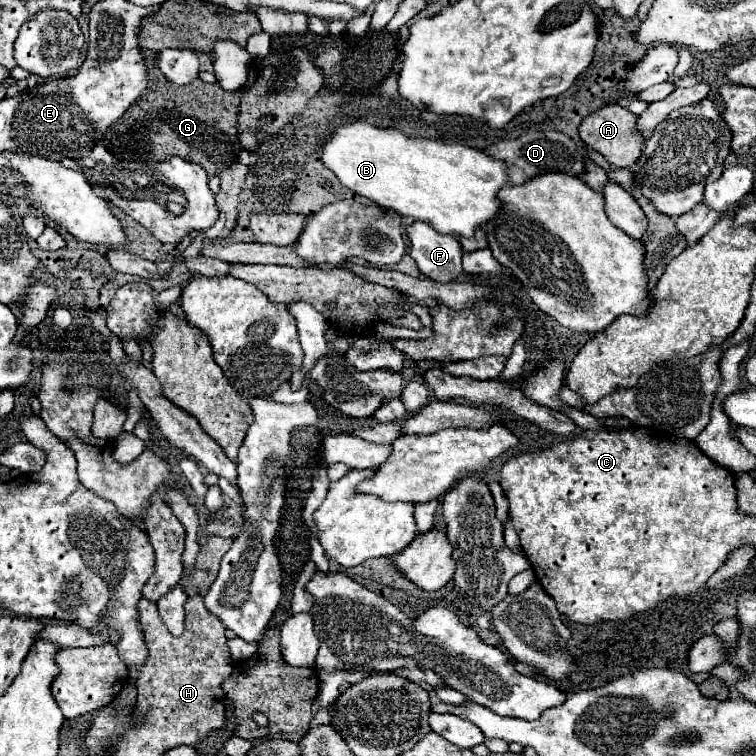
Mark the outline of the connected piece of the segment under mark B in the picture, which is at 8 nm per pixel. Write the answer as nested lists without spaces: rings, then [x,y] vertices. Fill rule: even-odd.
[[[367,122],[339,128],[323,146],[323,162],[345,188],[401,216],[427,222],[439,234],[465,238],[499,214],[497,192],[511,184],[507,164],[477,148],[409,138],[399,130],[383,130]]]

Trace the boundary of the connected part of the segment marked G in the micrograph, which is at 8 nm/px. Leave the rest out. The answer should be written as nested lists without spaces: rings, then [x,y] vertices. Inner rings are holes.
[[[143,50],[143,56],[151,74],[149,92],[107,130],[103,138],[105,148],[119,158],[139,158],[141,162],[163,162],[171,156],[199,158],[199,166],[203,166],[207,174],[221,174],[231,168],[241,150],[237,114],[243,92],[227,92],[217,82],[207,84],[201,78],[195,78],[195,82],[187,86],[171,86],[159,70],[159,54]]]

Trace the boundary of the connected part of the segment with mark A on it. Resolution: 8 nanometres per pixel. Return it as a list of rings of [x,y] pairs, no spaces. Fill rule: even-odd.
[[[609,104],[609,106],[603,106],[595,112],[591,112],[579,126],[579,136],[581,140],[597,150],[599,154],[603,154],[613,166],[619,166],[619,168],[629,168],[633,166],[641,154],[643,154],[643,146],[645,146],[645,138],[643,134],[639,134],[637,130],[637,116],[631,114],[627,108],[619,106],[619,104]]]

